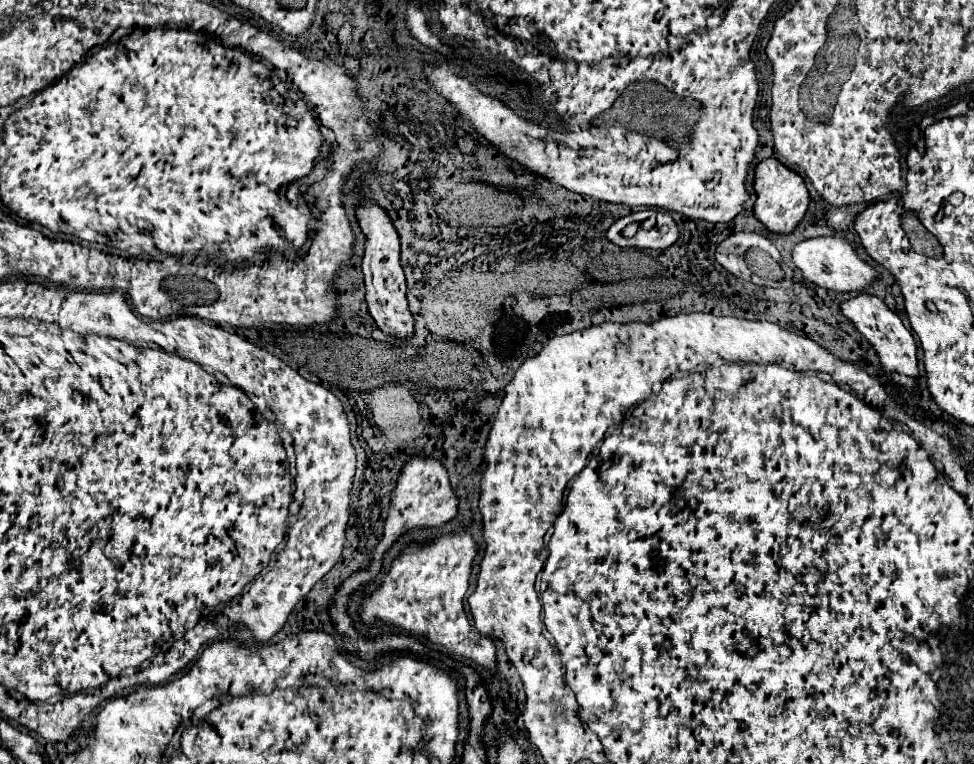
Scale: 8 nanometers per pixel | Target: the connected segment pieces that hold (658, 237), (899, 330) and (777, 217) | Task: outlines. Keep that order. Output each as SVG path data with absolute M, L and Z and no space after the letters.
M642 210L618 218L608 228L608 240L616 246L664 250L678 240L678 226L670 214Z
M858 294L840 304L842 314L854 324L854 328L870 342L876 350L882 366L890 372L898 374L918 374L918 358L916 358L916 342L914 336L904 328L898 314L894 314L888 306L872 306L872 294Z
M766 158L756 166L754 190L756 190L754 216L774 234L794 232L800 226L800 222L804 220L808 206L812 202L804 178L798 172L794 172L792 168L788 168L786 164L782 164L778 158Z

